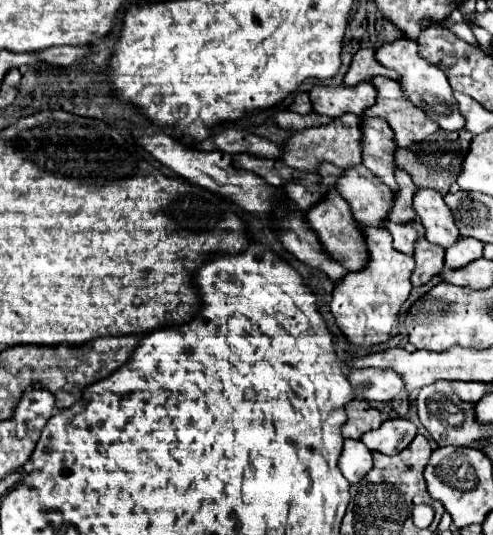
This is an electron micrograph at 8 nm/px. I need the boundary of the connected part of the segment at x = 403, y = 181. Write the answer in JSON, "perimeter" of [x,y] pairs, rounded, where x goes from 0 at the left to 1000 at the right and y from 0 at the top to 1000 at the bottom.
{"perimeter":[[[809,312],[801,316],[801,338],[809,346],[809,357],[801,361],[801,379],[789,394],[789,413],[822,417],[822,409],[842,409],[834,372],[838,372],[838,357],[846,357],[846,350],[830,335],[830,327],[822,327],[822,320]]]}

